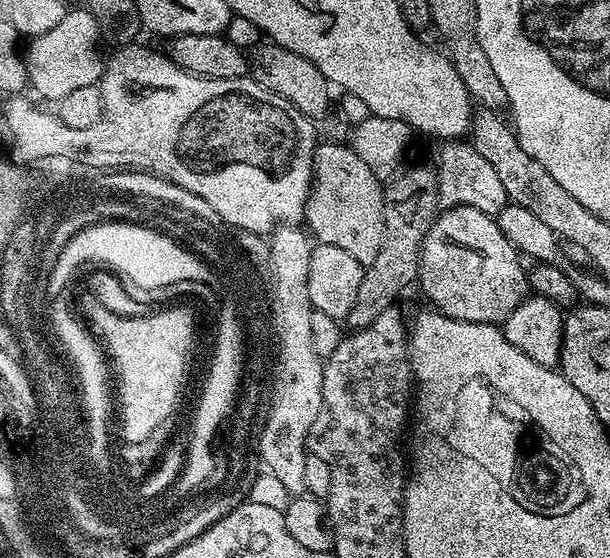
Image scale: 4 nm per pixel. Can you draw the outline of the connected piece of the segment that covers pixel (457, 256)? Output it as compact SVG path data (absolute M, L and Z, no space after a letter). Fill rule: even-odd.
M467 206L443 209L430 225L428 236L422 242L422 255L418 261L417 285L422 285L431 307L440 314L455 318L458 322L502 324L521 302L531 293L528 270L520 253L491 215Z

